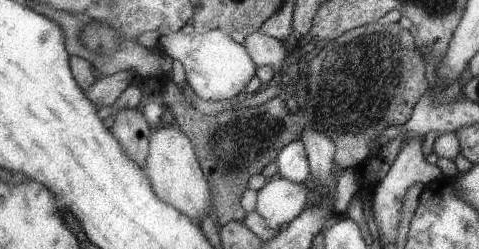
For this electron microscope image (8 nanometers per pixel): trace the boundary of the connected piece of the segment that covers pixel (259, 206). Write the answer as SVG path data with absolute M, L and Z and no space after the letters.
M275 176L258 191L255 211L270 228L280 231L305 209L310 189L308 183L295 183Z

